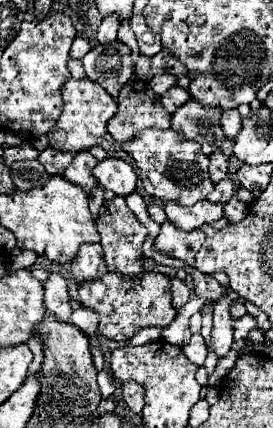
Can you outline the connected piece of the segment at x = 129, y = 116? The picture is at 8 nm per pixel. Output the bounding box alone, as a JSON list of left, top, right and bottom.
[108,79,170,143]

